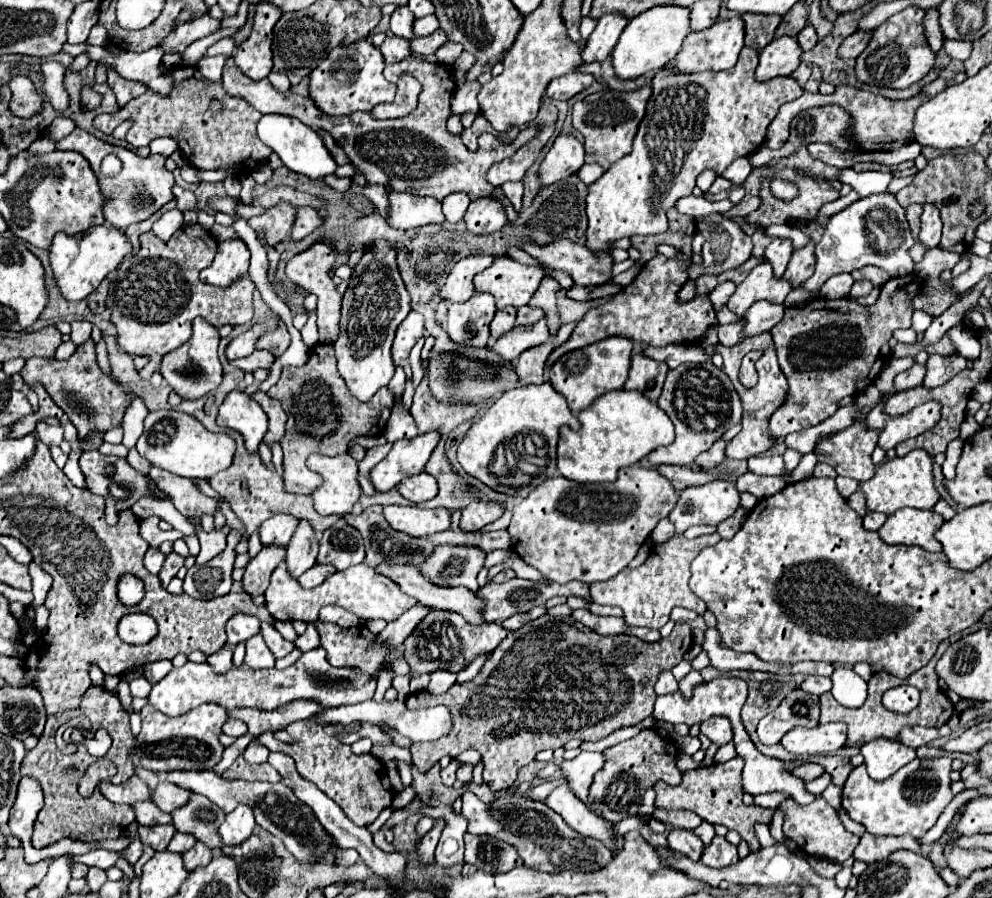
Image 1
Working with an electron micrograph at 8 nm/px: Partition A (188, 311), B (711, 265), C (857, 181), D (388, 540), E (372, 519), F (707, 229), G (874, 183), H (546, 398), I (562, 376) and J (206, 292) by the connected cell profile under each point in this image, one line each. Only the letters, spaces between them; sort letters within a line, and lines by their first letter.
A J
B F
C G
D E
H
I

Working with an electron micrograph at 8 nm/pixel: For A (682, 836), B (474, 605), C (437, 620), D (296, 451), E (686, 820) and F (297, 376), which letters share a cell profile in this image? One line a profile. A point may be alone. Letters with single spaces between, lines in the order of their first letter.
A
B
C
D F
E

